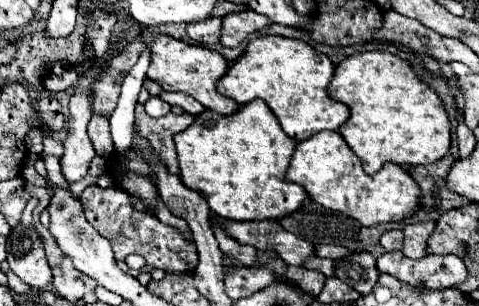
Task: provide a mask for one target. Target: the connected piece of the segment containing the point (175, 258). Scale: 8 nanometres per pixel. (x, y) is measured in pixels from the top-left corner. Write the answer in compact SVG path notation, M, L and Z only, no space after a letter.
M90 185L82 193L80 201L82 201L88 223L92 223L92 227L96 227L96 231L112 243L116 263L124 273L132 273L134 277L138 275L138 271L130 271L128 265L124 263L124 259L130 253L138 253L146 259L146 267L144 267L146 271L164 269L166 273L194 273L198 265L196 245L190 243L188 237L184 237L176 227L160 223L154 215L136 211L132 203L128 203L126 191L118 187L102 189L98 185Z

